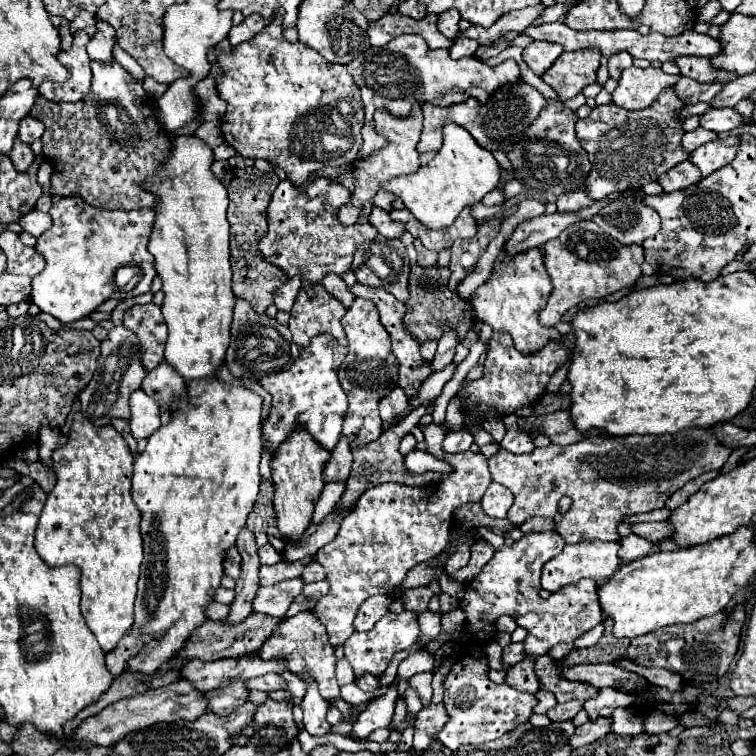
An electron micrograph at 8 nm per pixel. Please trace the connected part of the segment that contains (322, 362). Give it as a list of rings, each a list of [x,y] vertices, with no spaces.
[[[320,333],[312,337],[310,345],[300,351],[300,357],[282,373],[266,375],[266,391],[272,395],[272,411],[262,427],[262,437],[274,453],[280,441],[284,441],[296,425],[304,425],[324,449],[332,451],[342,433],[342,423],[346,415],[346,395],[338,383],[338,369],[348,353],[348,347],[338,345],[330,333]]]

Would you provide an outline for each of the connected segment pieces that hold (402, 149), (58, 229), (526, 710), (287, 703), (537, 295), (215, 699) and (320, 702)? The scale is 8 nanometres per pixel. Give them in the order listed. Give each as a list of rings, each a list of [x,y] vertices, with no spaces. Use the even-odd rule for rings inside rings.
[[[418,103],[412,107],[412,111],[406,117],[392,115],[388,109],[378,109],[374,113],[374,129],[382,137],[386,137],[386,145],[384,145],[384,149],[378,149],[372,155],[362,157],[360,161],[354,163],[356,165],[356,171],[354,171],[356,181],[354,181],[354,195],[350,199],[352,205],[362,207],[366,201],[372,201],[376,207],[380,207],[384,211],[392,209],[392,201],[396,197],[392,193],[388,193],[386,189],[382,189],[382,183],[392,177],[404,175],[404,173],[414,173],[420,167],[420,159],[418,159],[418,151],[416,151],[418,137],[420,137],[420,125],[422,125],[422,109]]]
[[[70,195],[56,201],[48,213],[52,215],[54,225],[36,243],[36,251],[44,257],[46,267],[32,279],[30,295],[40,311],[50,313],[62,325],[68,325],[76,319],[88,317],[106,299],[122,299],[122,291],[116,291],[120,287],[114,283],[114,273],[128,263],[134,263],[144,271],[140,283],[128,293],[150,291],[152,279],[156,277],[152,255],[146,249],[152,233],[150,209],[96,209],[84,203],[78,195]]]
[[[474,640],[468,645],[460,646],[460,655],[454,661],[454,667],[444,683],[444,707],[450,721],[436,735],[450,751],[458,751],[462,745],[478,745],[502,737],[504,733],[516,729],[522,723],[530,721],[532,707],[536,705],[534,695],[518,693],[508,685],[496,685],[488,679],[488,658],[484,655],[476,659],[467,651],[481,648]]]
[[[266,699],[262,705],[256,707],[256,713],[252,717],[252,723],[242,729],[240,733],[232,735],[232,745],[248,745],[248,739],[262,727],[270,725],[276,729],[282,729],[286,735],[286,743],[290,745],[292,739],[298,735],[298,727],[292,719],[292,707],[294,707],[294,699],[284,699],[284,701],[274,701],[274,699]]]
[[[502,247],[494,261],[492,275],[484,285],[480,285],[472,293],[470,303],[474,307],[476,319],[488,323],[494,331],[510,333],[520,353],[536,353],[550,339],[552,341],[560,339],[560,333],[554,327],[542,327],[538,323],[538,311],[546,305],[550,293],[552,281],[544,267],[544,255],[540,249],[528,249],[516,255],[508,255],[506,249]]]
[[[240,679],[240,681],[226,683],[226,685],[220,687],[220,689],[208,691],[208,693],[204,693],[204,697],[208,699],[208,711],[222,717],[222,715],[234,713],[236,707],[240,707],[242,703],[246,703],[248,693],[250,693],[250,691],[248,691],[248,687],[244,685],[244,679]]]
[[[306,681],[306,697],[300,703],[302,711],[304,711],[304,729],[310,735],[326,735],[330,733],[330,723],[326,721],[326,711],[328,711],[328,701],[324,701],[316,689],[316,685],[312,685],[312,681]]]

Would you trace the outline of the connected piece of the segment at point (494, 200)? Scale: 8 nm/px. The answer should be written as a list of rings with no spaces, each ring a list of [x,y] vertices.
[[[494,189],[494,191],[490,191],[490,193],[486,193],[484,195],[484,199],[482,199],[482,203],[486,205],[486,207],[492,207],[492,205],[500,205],[500,203],[504,203],[506,201],[506,197],[504,197],[504,189]]]

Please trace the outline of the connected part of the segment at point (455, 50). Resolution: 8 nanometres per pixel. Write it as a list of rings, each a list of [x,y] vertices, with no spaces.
[[[464,35],[456,37],[452,49],[450,49],[450,57],[452,59],[460,59],[460,57],[472,57],[474,51],[478,49],[478,41],[476,39],[468,39]]]

